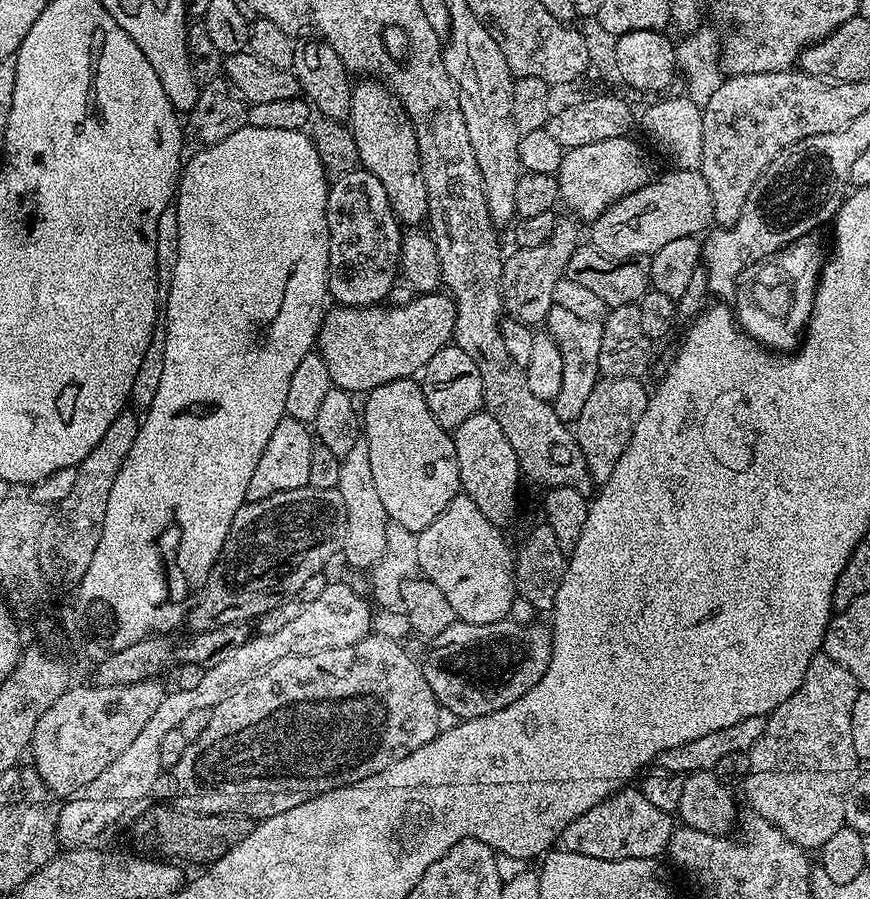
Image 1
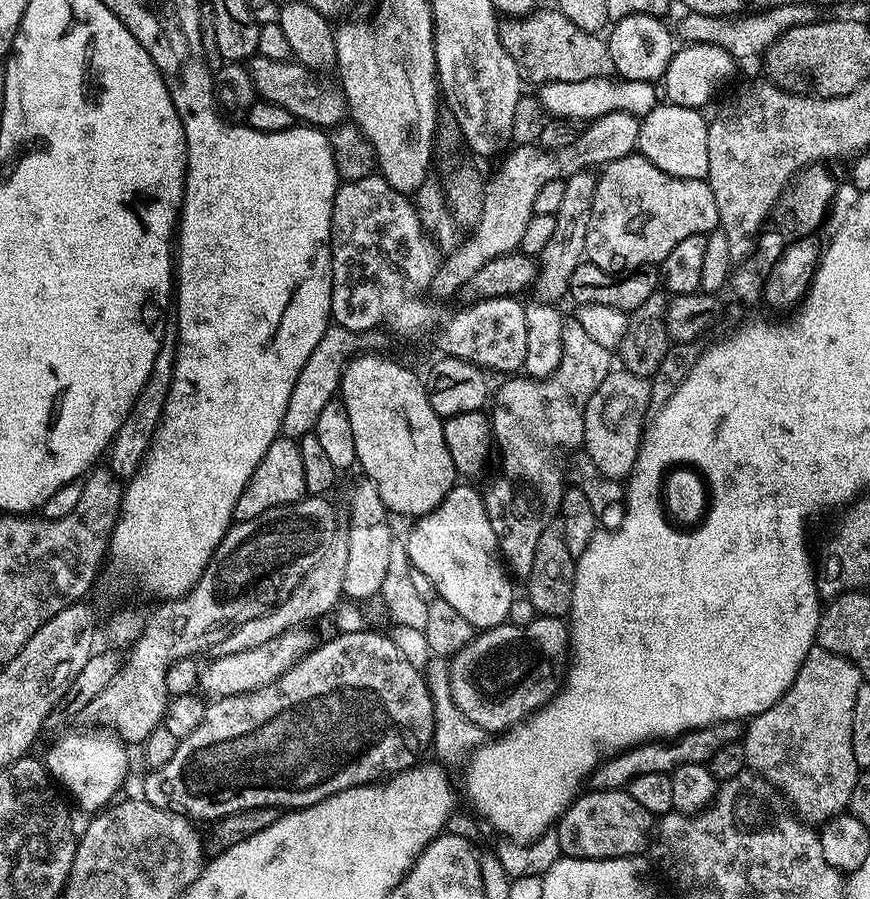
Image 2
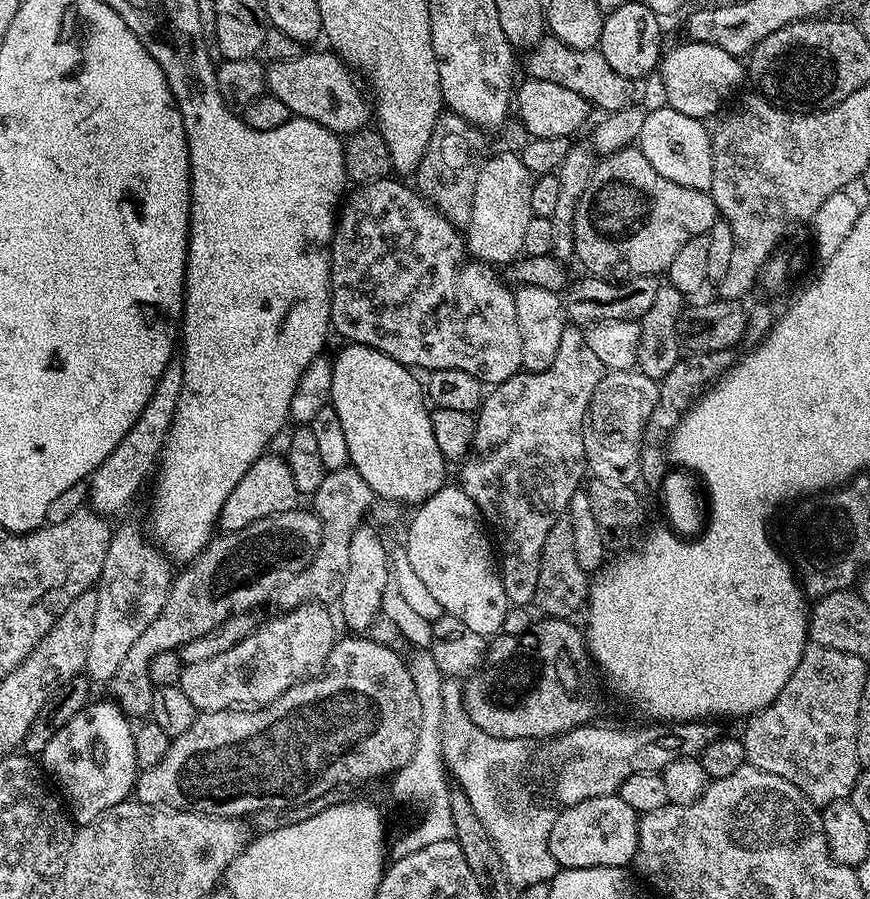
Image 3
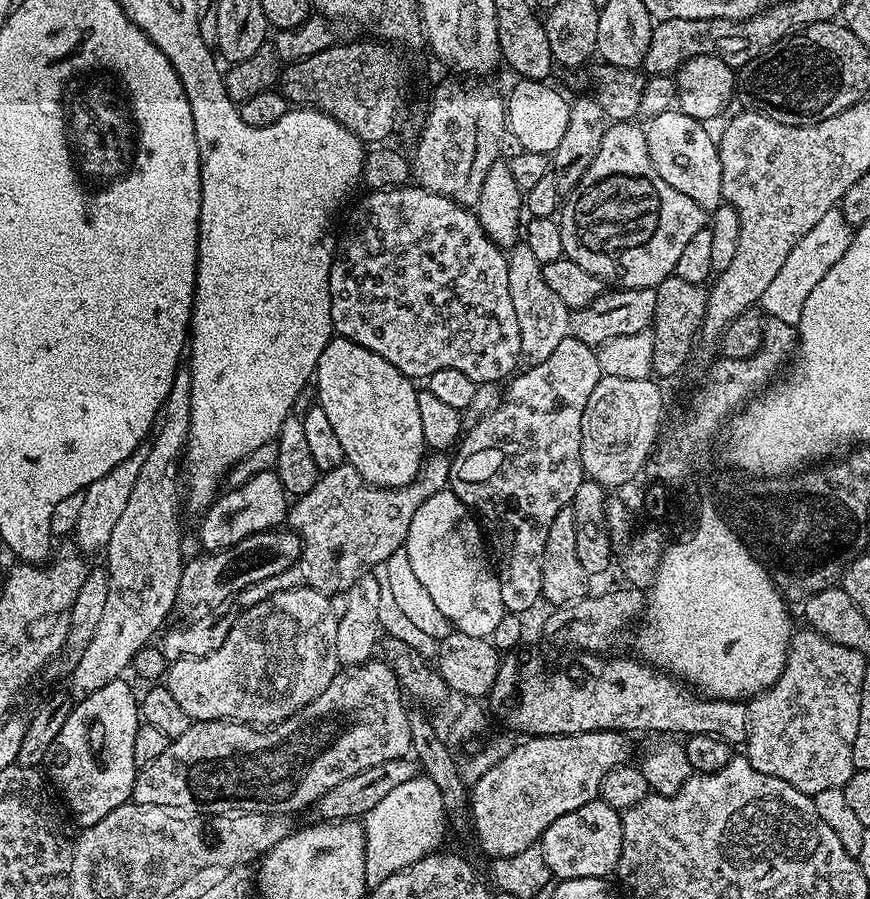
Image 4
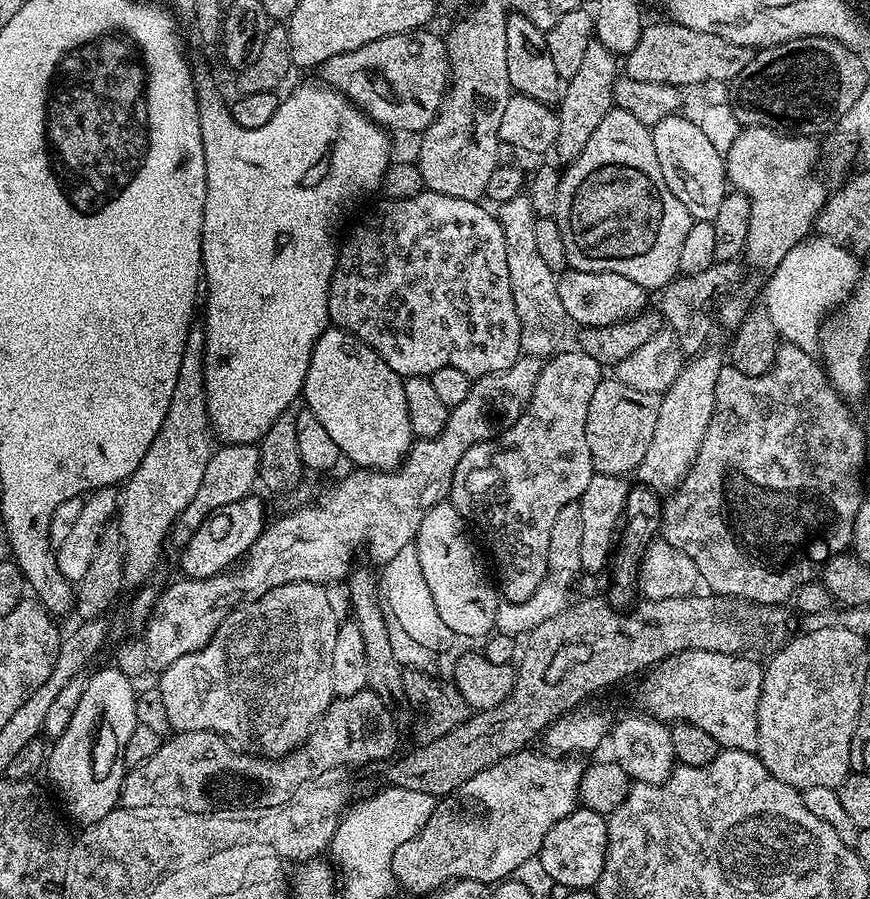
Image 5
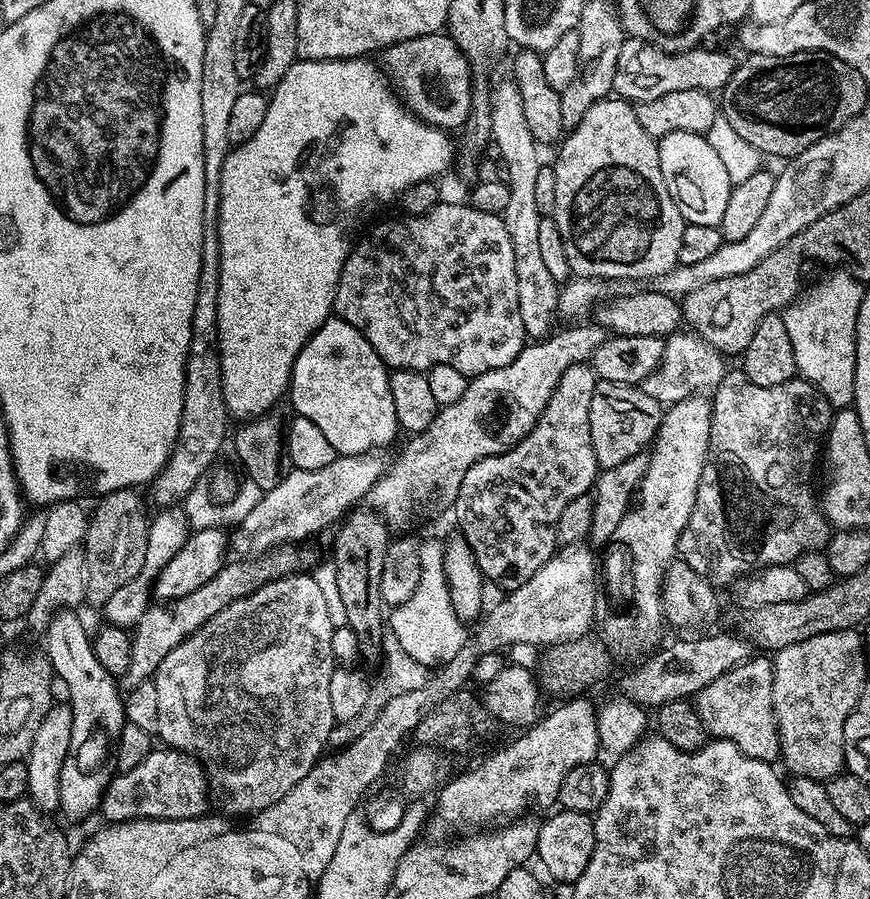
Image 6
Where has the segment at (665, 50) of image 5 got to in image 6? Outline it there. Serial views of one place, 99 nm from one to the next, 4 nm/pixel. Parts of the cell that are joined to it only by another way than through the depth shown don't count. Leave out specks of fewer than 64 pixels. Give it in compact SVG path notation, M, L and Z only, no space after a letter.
M625 37L614 70L613 93L619 99L637 104L654 101L678 90L702 89L707 93L721 91L732 77L736 64L728 55L708 50L701 46L680 53L664 52L640 39Z

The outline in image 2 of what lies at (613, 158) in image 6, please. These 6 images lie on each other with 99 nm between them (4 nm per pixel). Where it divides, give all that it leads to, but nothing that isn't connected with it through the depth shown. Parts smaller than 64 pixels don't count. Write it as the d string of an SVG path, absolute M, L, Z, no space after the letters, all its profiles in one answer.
M631 154L618 158L616 161L610 161L599 169L598 175L596 176L594 202L590 206L590 226L586 226L584 255L587 263L598 266L602 270L613 274L627 274L636 271L638 268L658 266L666 258L666 254L670 254L670 250L674 250L674 246L678 246L678 242L683 242L684 239L690 238L691 236L707 236L709 232L715 232L719 227L718 202L714 202L714 190L710 190L707 179L683 180L680 177L672 177L670 174L664 173L662 170L656 168L644 155Z

